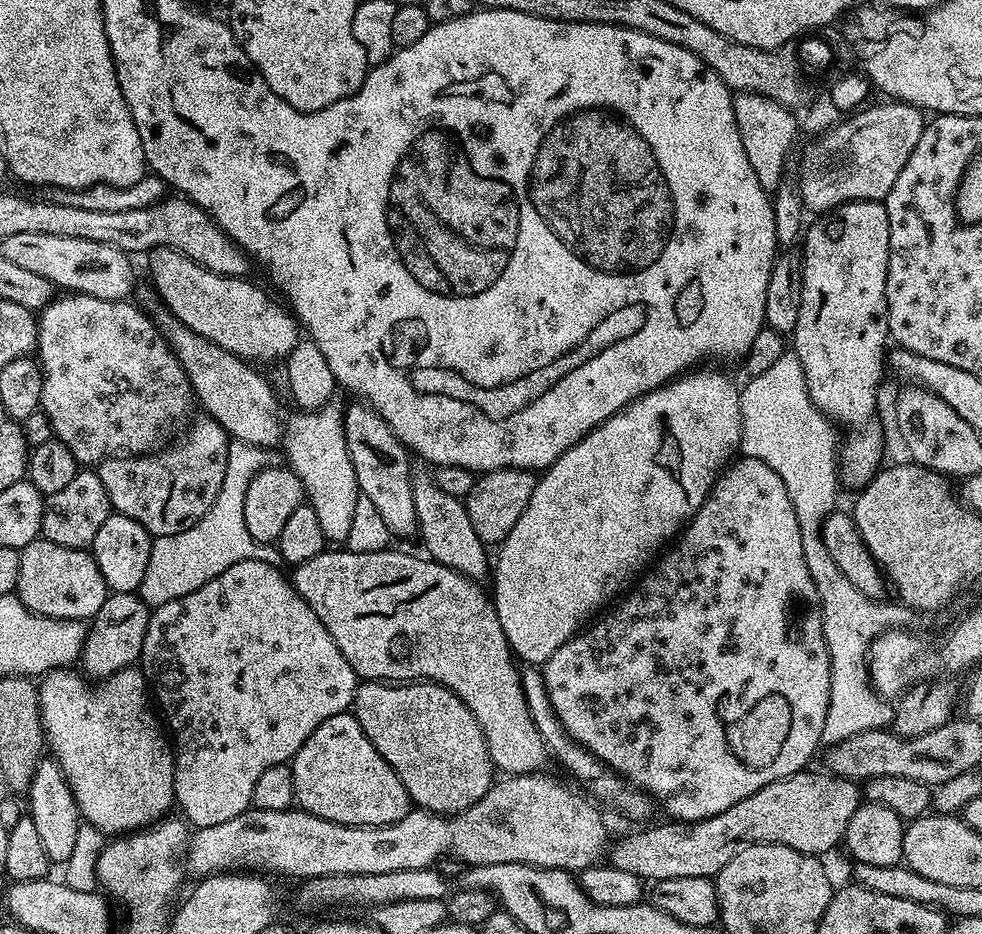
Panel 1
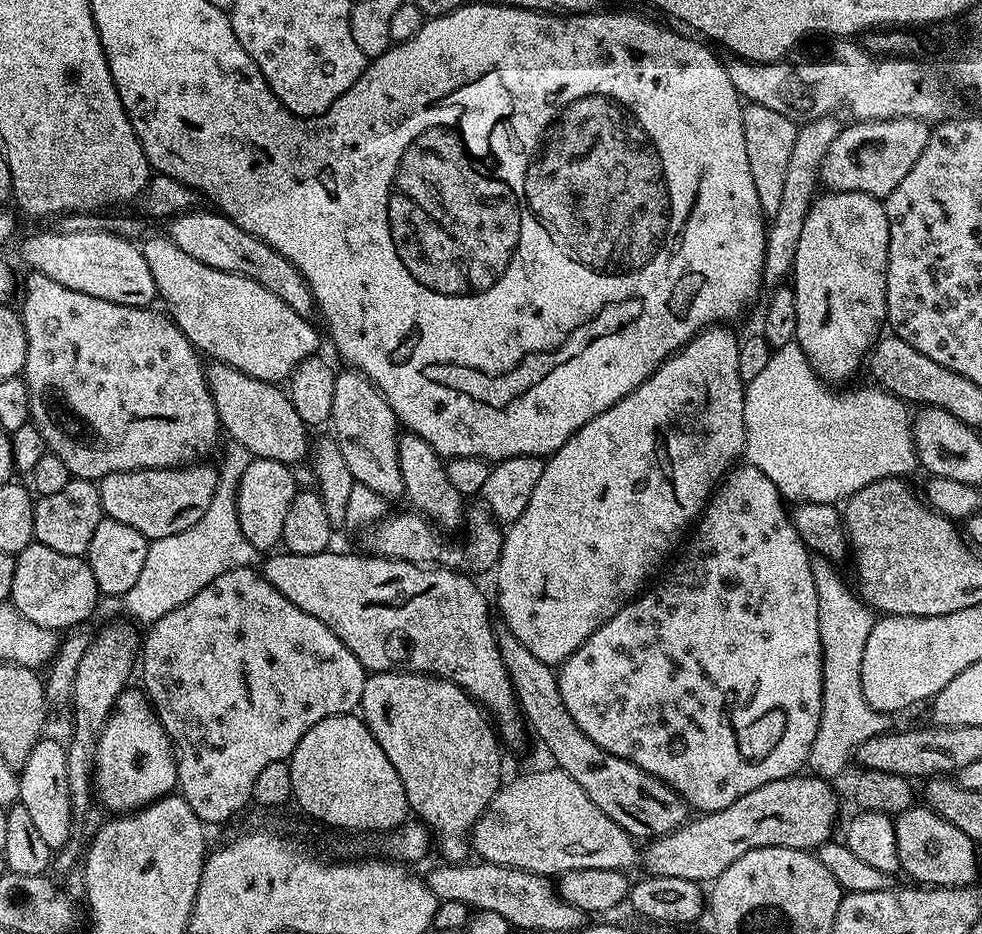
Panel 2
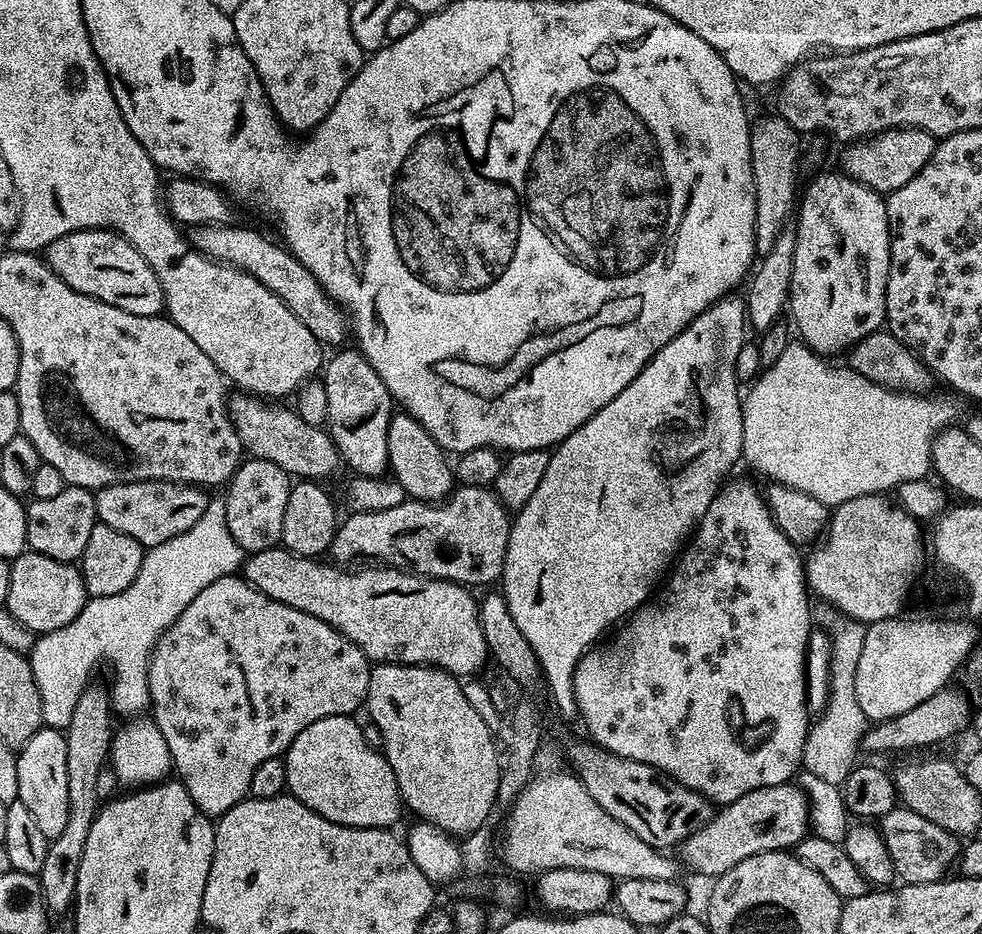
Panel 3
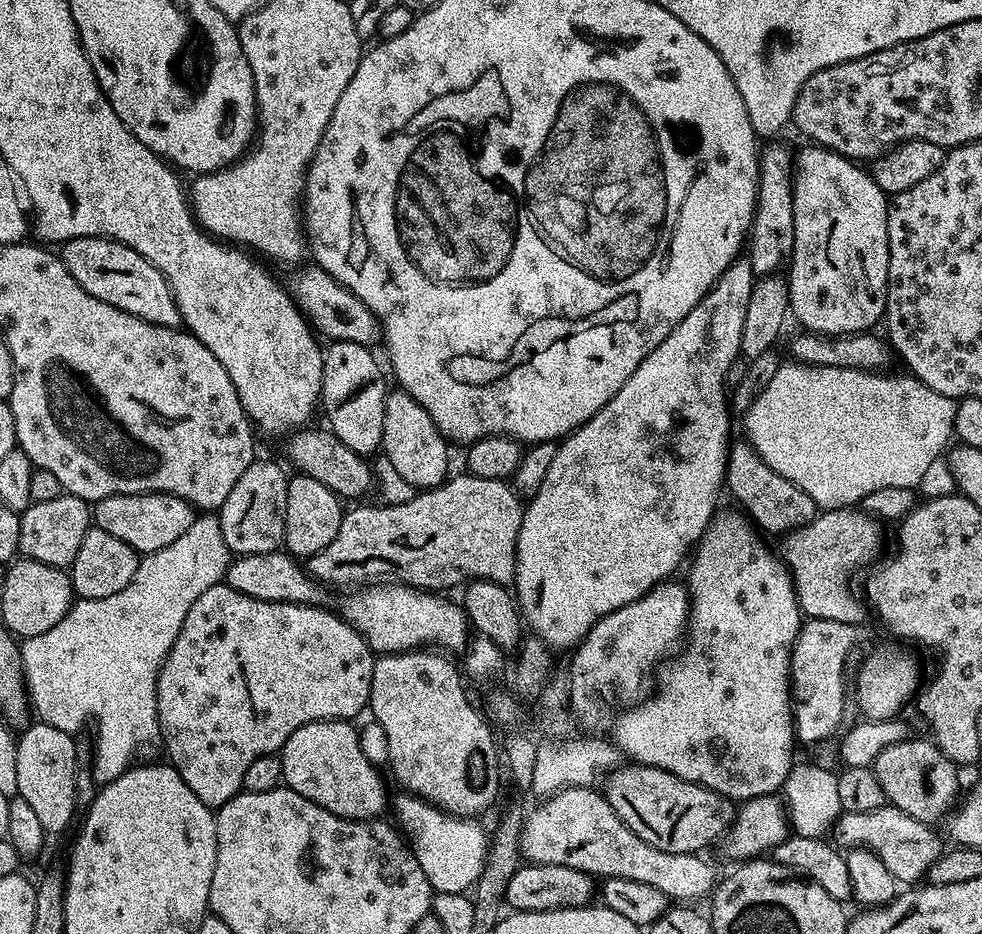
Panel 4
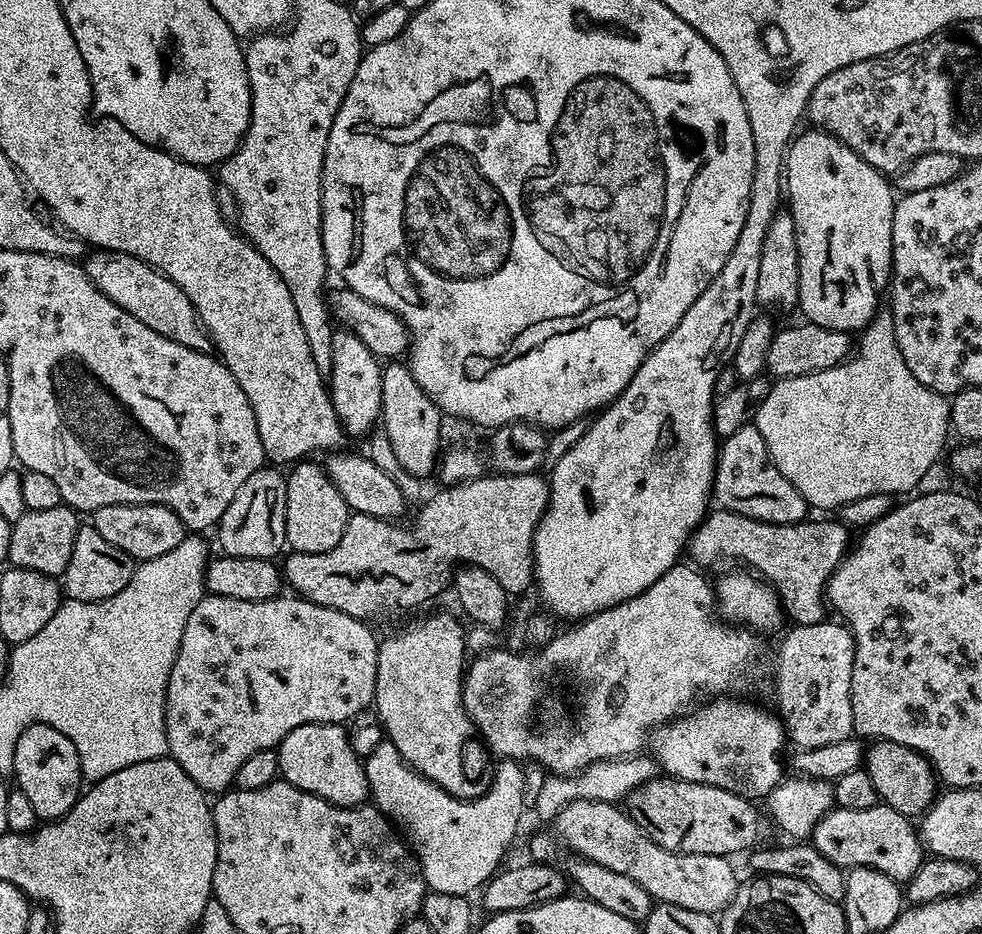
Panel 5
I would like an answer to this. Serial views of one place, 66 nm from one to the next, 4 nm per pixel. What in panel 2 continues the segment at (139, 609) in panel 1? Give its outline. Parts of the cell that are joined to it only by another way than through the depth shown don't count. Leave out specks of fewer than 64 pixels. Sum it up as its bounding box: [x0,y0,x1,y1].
[66,624,142,818]

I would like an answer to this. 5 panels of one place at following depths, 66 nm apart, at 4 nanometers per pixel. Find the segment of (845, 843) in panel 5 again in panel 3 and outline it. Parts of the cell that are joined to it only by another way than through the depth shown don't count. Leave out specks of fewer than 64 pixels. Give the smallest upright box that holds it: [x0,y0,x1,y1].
[878,806,961,883]

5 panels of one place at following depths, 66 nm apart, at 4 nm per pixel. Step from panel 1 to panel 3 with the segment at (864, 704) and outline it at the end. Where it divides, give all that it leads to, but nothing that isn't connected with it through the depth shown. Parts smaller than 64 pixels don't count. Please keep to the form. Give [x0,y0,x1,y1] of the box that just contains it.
[742,342,956,786]

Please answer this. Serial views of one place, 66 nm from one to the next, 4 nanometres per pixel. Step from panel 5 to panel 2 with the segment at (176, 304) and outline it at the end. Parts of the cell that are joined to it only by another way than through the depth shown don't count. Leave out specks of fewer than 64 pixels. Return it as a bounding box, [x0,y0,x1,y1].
[24,232,157,308]

